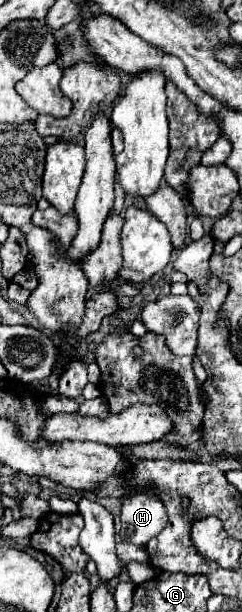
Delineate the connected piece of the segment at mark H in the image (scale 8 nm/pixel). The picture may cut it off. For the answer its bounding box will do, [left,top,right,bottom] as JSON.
[120,494,168,546]

